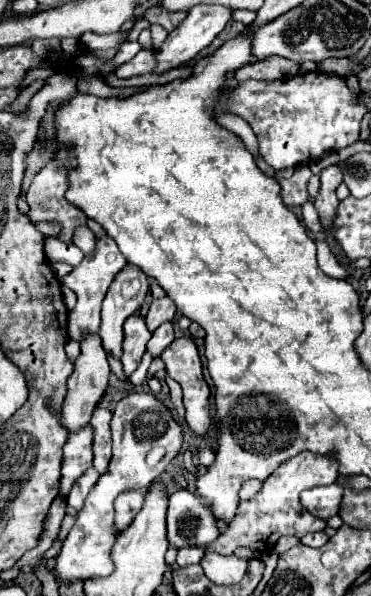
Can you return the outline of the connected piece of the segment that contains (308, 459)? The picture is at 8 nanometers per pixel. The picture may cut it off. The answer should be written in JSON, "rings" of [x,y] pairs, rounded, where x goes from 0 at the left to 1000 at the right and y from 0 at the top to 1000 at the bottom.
{"rings":[[[809,758],[803,765],[771,772],[749,789],[706,812],[701,826],[674,836],[652,839],[636,866],[615,876],[609,893],[577,906],[577,913],[555,913],[555,926],[593,926],[593,930],[625,930],[647,916],[690,916],[701,909],[722,909],[733,899],[803,899],[814,903],[830,893],[863,893],[879,886],[879,876],[863,869],[846,869],[825,852],[809,846],[809,826],[841,815],[868,815],[868,812],[895,812],[911,802],[911,779],[900,768],[857,765],[841,758]]]}

